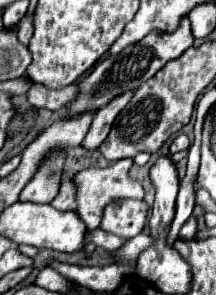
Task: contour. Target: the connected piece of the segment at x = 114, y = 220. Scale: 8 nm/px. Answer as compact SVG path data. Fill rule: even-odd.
M119 200L105 208L101 228L123 236L133 238L137 236L147 222L147 204L141 200Z

